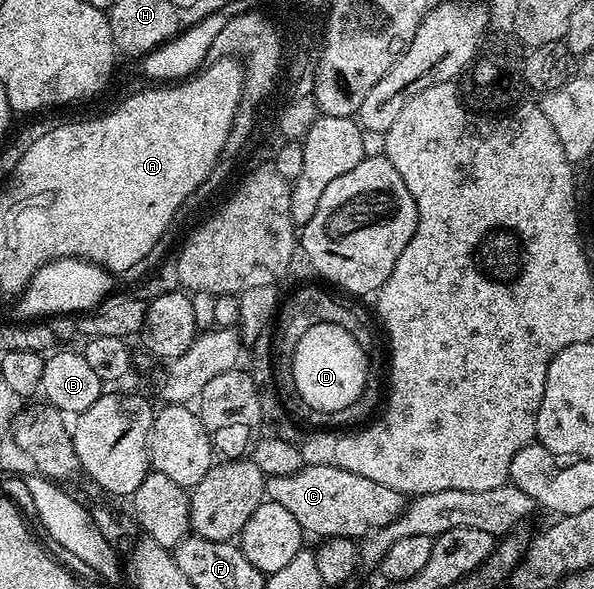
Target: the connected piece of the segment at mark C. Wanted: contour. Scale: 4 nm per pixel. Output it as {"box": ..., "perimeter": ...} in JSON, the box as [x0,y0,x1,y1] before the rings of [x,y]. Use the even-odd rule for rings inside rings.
{"box":[265,463,404,539],"perimeter":[[[307,463],[295,473],[269,477],[265,481],[266,500],[281,503],[281,507],[285,507],[285,511],[291,512],[293,519],[297,519],[304,534],[316,533],[319,539],[362,539],[393,523],[403,513],[404,494],[393,491],[393,487],[381,487],[381,483],[373,483],[373,479],[345,471],[334,463],[326,464]]]}

